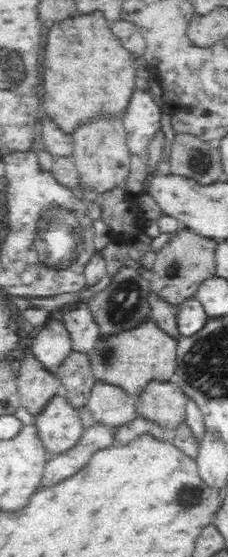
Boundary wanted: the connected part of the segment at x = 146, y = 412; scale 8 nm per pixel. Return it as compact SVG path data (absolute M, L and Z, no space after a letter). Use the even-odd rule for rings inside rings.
M155 380L136 397L135 405L142 418L154 421L164 429L176 430L185 424L189 401L178 384Z

